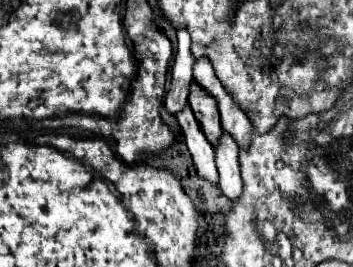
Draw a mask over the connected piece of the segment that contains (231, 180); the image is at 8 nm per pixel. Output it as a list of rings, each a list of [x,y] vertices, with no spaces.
[[[222,131],[222,137],[216,145],[216,165],[220,173],[220,189],[228,199],[236,199],[242,193],[240,165],[238,165],[238,145],[232,141],[232,135]]]

